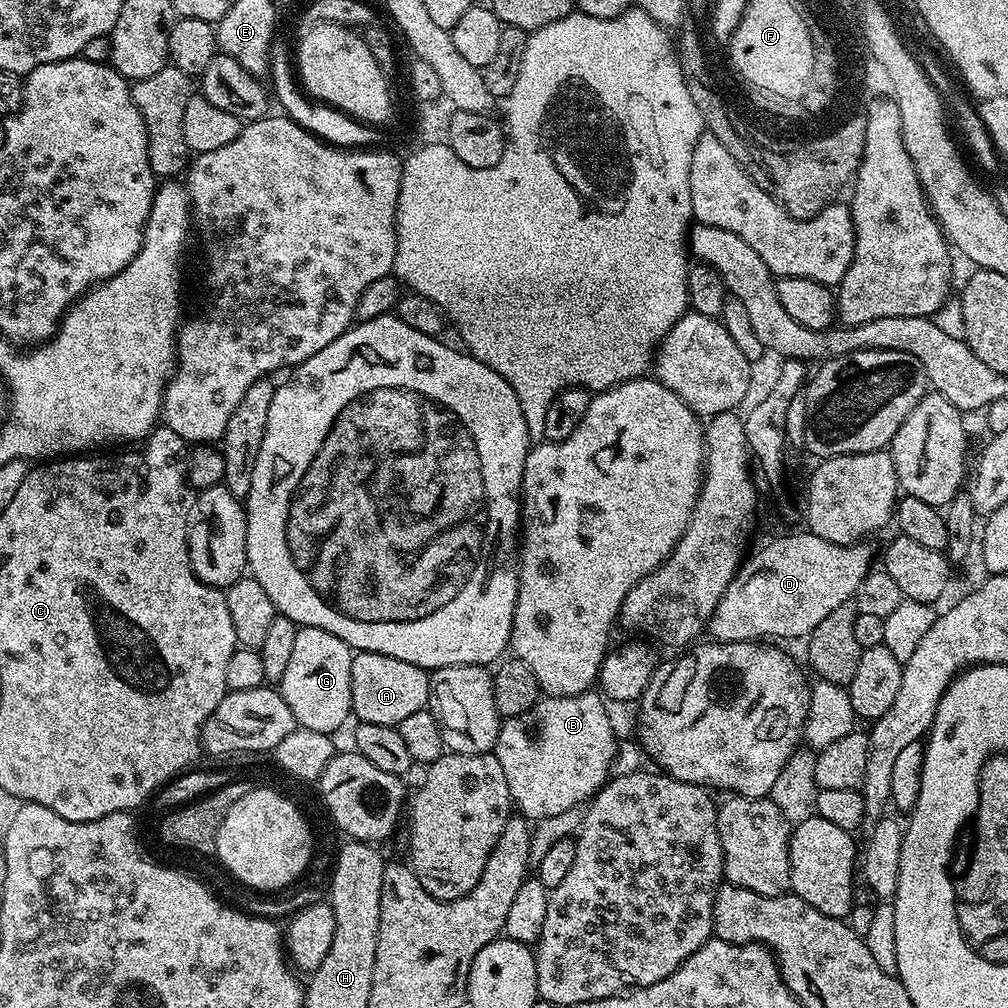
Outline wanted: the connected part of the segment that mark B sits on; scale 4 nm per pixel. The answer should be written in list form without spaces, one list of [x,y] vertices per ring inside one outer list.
[[[589,690],[580,695],[538,700],[532,714],[536,720],[534,736],[523,717],[507,717],[501,723],[492,753],[501,763],[515,807],[527,819],[535,822],[577,808],[607,783],[618,738],[614,736],[603,697],[594,693]]]

